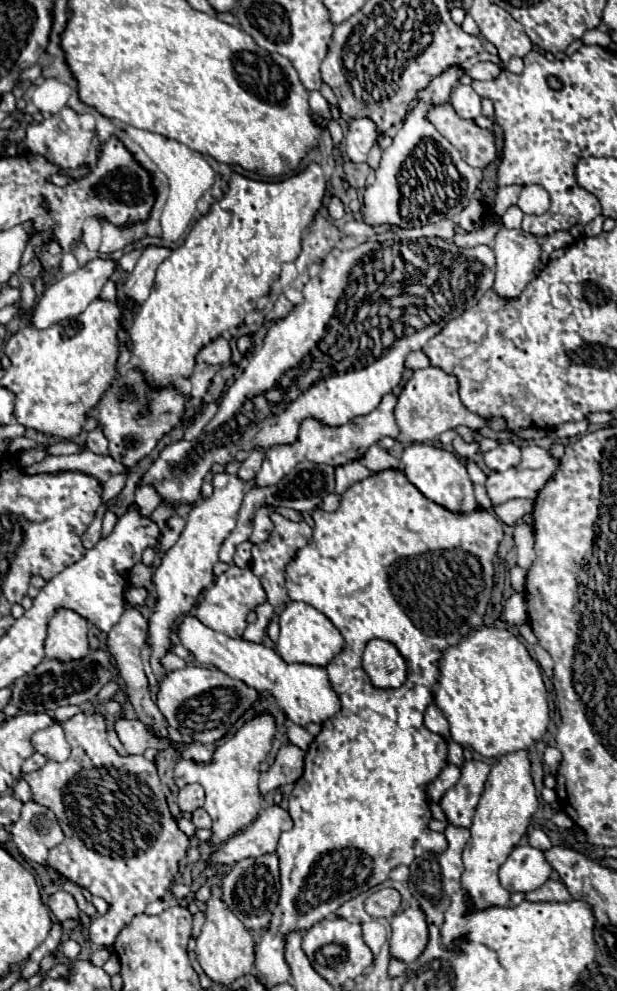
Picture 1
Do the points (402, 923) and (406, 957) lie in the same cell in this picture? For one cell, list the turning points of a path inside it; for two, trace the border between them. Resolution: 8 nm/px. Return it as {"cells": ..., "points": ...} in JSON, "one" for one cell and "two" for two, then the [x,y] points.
{"cells":"one","points":[[401,946]]}

